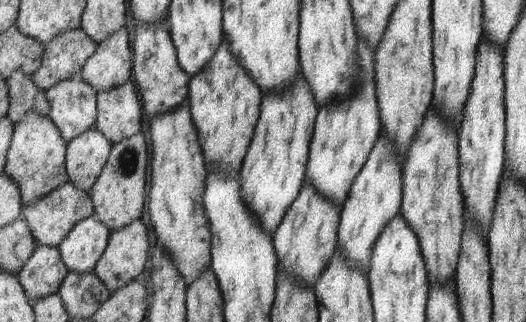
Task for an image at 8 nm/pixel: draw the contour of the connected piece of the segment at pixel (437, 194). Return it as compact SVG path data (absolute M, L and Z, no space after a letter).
M433 106L408 152L403 165L402 211L418 234L422 255L431 285L449 285L458 271L465 231L465 197L460 180L459 124L447 121L445 114Z

